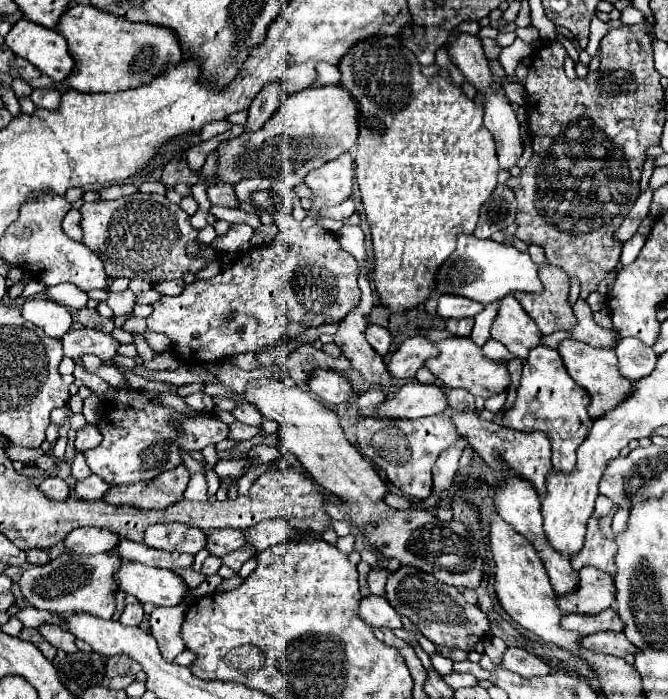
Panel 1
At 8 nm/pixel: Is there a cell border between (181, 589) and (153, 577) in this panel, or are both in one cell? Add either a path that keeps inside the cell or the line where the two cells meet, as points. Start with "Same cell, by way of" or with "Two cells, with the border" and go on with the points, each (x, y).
Same cell, by way of (161, 591)

